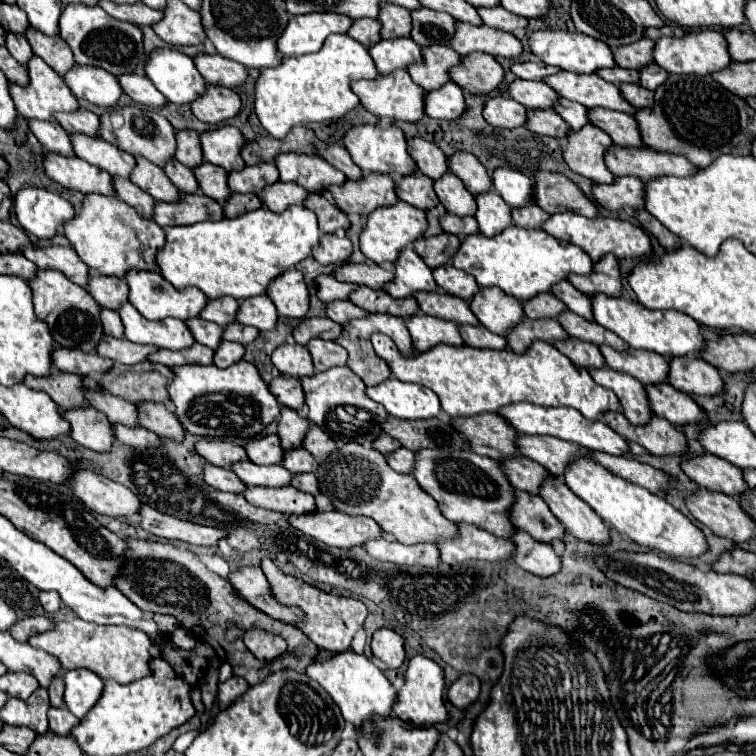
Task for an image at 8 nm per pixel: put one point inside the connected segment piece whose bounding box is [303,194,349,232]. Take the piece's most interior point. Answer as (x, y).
(330, 219)

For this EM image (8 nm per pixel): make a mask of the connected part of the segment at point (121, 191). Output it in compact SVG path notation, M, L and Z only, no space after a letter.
M113 178L113 182L115 182L115 194L123 202L127 202L129 206L133 206L141 216L151 218L155 200L147 192L143 192L139 186L135 186L129 178Z

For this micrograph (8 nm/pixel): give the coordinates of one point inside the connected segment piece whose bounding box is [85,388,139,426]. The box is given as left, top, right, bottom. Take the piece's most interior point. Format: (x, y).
(118, 410)

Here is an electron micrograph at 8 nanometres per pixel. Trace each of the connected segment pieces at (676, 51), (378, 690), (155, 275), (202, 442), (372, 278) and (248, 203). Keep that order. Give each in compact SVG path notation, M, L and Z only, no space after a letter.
M709 28L699 32L687 32L687 36L681 38L665 36L663 40L657 40L653 48L653 60L671 74L697 74L697 76L719 72L731 64L731 56L727 52L727 42L723 34Z
M351 650L339 652L331 656L329 660L315 660L305 668L305 674L319 682L329 696L335 700L335 704L341 708L341 714L347 722L353 726L361 726L365 720L371 720L369 714L375 712L379 716L389 716L391 706L395 702L397 690L391 686L391 682L385 678L385 674L367 658L361 654L355 654Z
M129 270L125 274L127 286L129 286L129 302L139 310L141 316L147 320L163 320L167 316L187 320L193 316L199 316L203 306L207 304L207 296L199 292L197 288L185 288L183 292L175 290L159 272L149 272L149 270Z
M199 438L195 442L195 452L199 452L199 456L203 456L209 464L221 468L229 468L233 462L249 460L239 444L219 438Z
M339 264L335 266L333 276L341 282L353 282L369 288L383 288L383 284L393 280L393 272L377 264Z
M231 194L229 196L229 200L225 200L225 204L223 204L223 214L227 216L227 218L235 218L235 216L239 216L239 214L243 214L243 212L249 212L249 210L257 210L257 208L261 208L263 204L261 204L261 200L255 196L255 194Z

